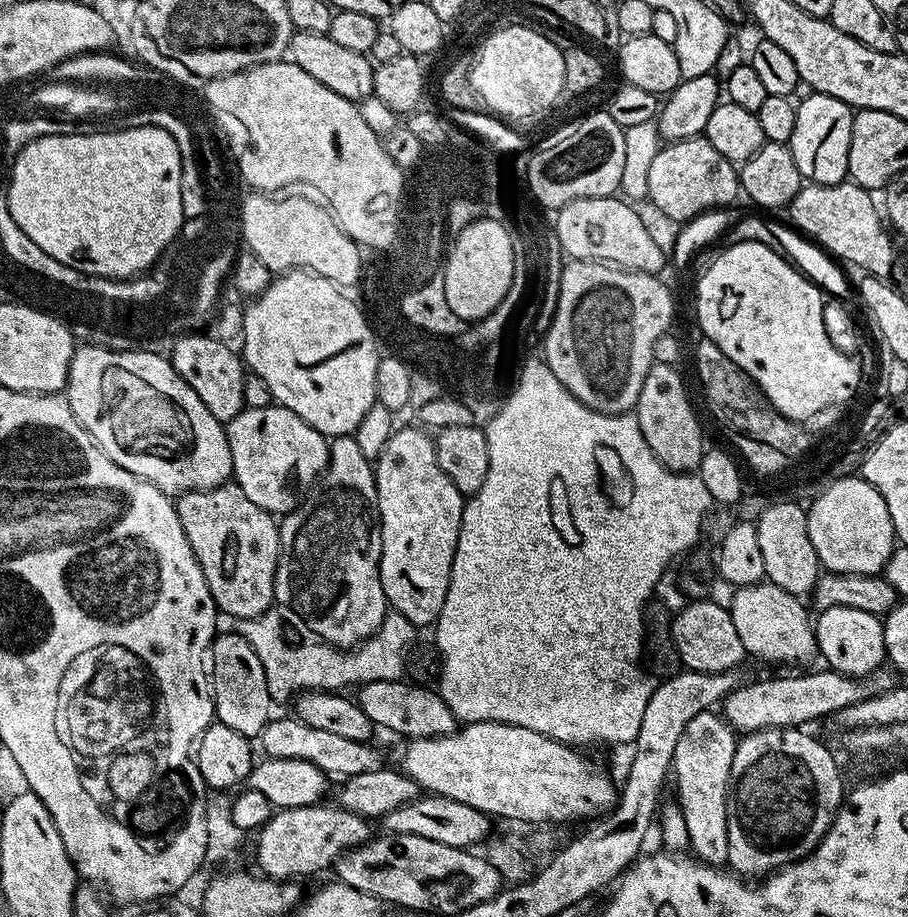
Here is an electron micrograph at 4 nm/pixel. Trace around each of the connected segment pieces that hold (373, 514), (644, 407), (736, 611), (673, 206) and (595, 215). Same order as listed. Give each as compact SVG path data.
M355 435L338 436L329 443L328 466L318 481L318 487L305 496L308 497L305 500L303 497L278 524L280 553L276 563L275 603L288 604L289 610L316 635L313 637L333 648L351 650L369 640L382 626L390 611L380 577L380 517L376 510L376 474L373 461L362 454Z
M653 363L646 374L646 382L642 382L634 415L642 430L642 438L646 438L646 446L650 446L654 458L658 458L658 462L662 462L662 466L672 472L692 474L699 469L706 443L700 420L688 397L688 388L676 371L673 365Z
M767 582L736 588L733 593L730 611L734 630L738 630L738 638L742 638L749 657L757 656L772 664L804 664L817 655L814 620L811 615L808 617L809 609L801 597Z
M701 134L665 143L650 166L648 200L668 220L687 222L712 209L727 209L741 195L737 165L726 159Z
M619 195L582 198L562 206L555 213L554 225L561 253L576 262L599 262L629 272L663 273L666 252L664 256L643 218L631 207L635 208Z

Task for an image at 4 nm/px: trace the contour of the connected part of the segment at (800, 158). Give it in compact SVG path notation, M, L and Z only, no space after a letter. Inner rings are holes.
M812 92L796 104L796 131L787 142L794 154L801 177L813 184L842 184L849 179L848 155L850 130L854 112L846 102L830 98L821 92Z

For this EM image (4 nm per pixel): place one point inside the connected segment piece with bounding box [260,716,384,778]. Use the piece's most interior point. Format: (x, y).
(282, 737)

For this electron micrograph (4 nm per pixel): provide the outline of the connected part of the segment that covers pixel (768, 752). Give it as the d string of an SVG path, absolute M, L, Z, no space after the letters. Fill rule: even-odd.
M803 727L763 728L741 735L728 783L727 867L741 878L763 878L809 856L830 830L845 795L844 780L831 750Z

